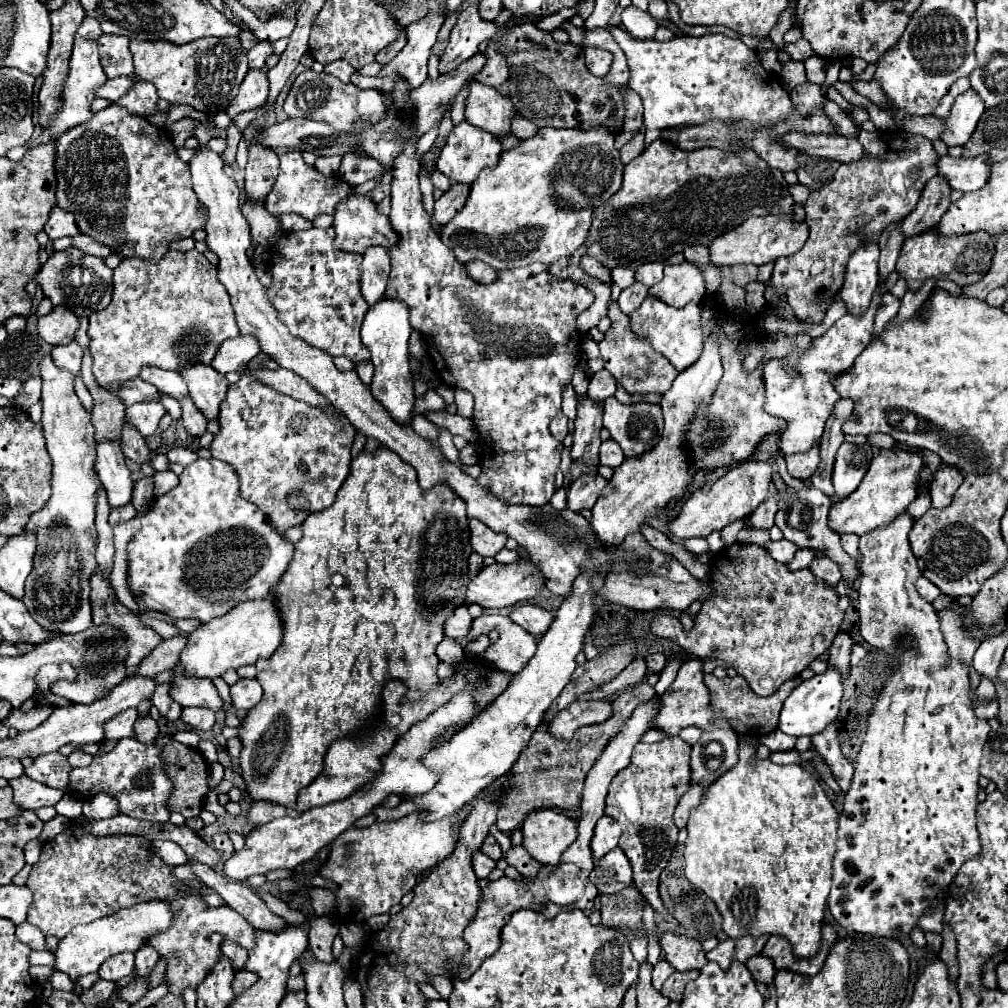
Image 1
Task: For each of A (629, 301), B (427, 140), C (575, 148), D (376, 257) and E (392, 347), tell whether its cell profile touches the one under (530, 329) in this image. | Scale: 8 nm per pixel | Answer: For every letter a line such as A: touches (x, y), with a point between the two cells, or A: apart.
A: apart
B: touches (416, 152)
C: touches (451, 250)
D: touches (389, 273)
E: touches (407, 308)

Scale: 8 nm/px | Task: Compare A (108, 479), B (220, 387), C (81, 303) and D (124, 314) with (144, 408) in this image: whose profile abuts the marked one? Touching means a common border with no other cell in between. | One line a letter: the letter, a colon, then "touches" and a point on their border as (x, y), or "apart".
A: apart
B: apart
C: apart
D: apart

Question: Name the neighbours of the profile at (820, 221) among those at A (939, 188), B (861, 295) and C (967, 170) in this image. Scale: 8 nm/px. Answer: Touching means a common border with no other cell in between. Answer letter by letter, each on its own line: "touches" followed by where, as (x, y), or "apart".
A: touches (920, 196)
B: touches (856, 249)
C: touches (936, 166)

